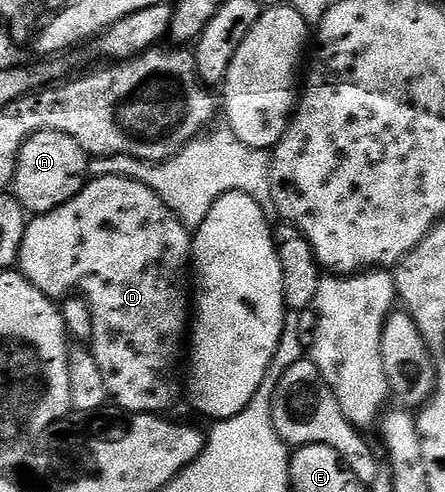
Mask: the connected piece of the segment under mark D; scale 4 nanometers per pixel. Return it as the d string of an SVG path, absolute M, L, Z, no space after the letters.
M95 177L85 182L83 189L70 201L58 205L45 215L38 215L27 220L22 237L22 249L18 260L18 270L24 278L30 281L53 301L63 301L72 296L80 296L87 299L92 316L94 317L94 337L90 344L90 350L98 361L98 369L102 369L102 377L106 380L111 402L117 403L127 413L138 415L158 415L168 413L168 410L182 399L182 359L180 354L186 351L186 332L190 327L190 260L192 257L192 235L188 228L182 225L182 221L171 209L160 200L157 195L146 185L138 181L130 181L126 177Z

